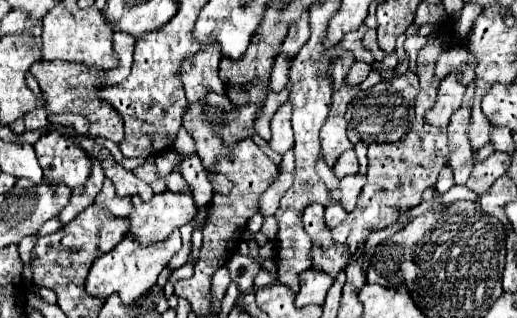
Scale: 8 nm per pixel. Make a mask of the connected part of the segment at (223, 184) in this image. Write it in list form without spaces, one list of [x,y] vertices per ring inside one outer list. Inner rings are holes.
[[[206,171],[208,173],[208,179],[212,183],[212,191],[214,193],[220,193],[220,195],[228,195],[232,191],[232,181],[220,173],[214,173],[214,171]]]

